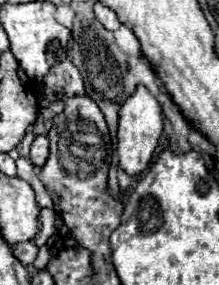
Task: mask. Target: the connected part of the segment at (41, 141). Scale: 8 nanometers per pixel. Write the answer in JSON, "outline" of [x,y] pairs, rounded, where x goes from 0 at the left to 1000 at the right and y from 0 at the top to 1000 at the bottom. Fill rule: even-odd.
{"outline":[[[174,474],[137,516],[137,565],[164,579],[164,586],[192,586],[201,565],[219,551],[219,481],[201,474]]]}

